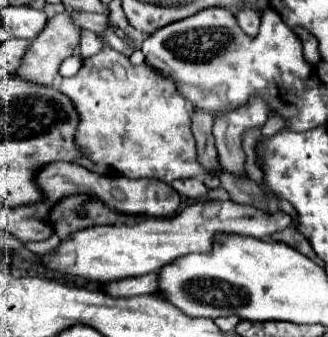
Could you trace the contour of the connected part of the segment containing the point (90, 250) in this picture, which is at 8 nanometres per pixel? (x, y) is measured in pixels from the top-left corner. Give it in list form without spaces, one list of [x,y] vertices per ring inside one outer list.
[[[199,200],[191,206],[187,206],[185,210],[181,210],[177,216],[169,216],[169,218],[145,218],[141,222],[135,224],[113,224],[113,226],[95,226],[89,230],[81,230],[77,234],[73,234],[73,238],[69,238],[69,242],[61,242],[59,250],[43,256],[41,262],[59,274],[75,274],[81,276],[85,280],[95,280],[101,284],[113,282],[113,280],[121,280],[127,276],[143,276],[149,272],[159,272],[163,266],[171,264],[173,260],[187,256],[191,252],[199,252],[199,254],[209,254],[213,250],[213,242],[215,236],[225,232],[225,234],[239,234],[239,236],[253,236],[253,238],[271,238],[275,232],[285,230],[287,226],[291,226],[291,216],[285,214],[283,210],[277,212],[265,212],[259,210],[255,206],[241,206],[237,202],[231,200]]]

